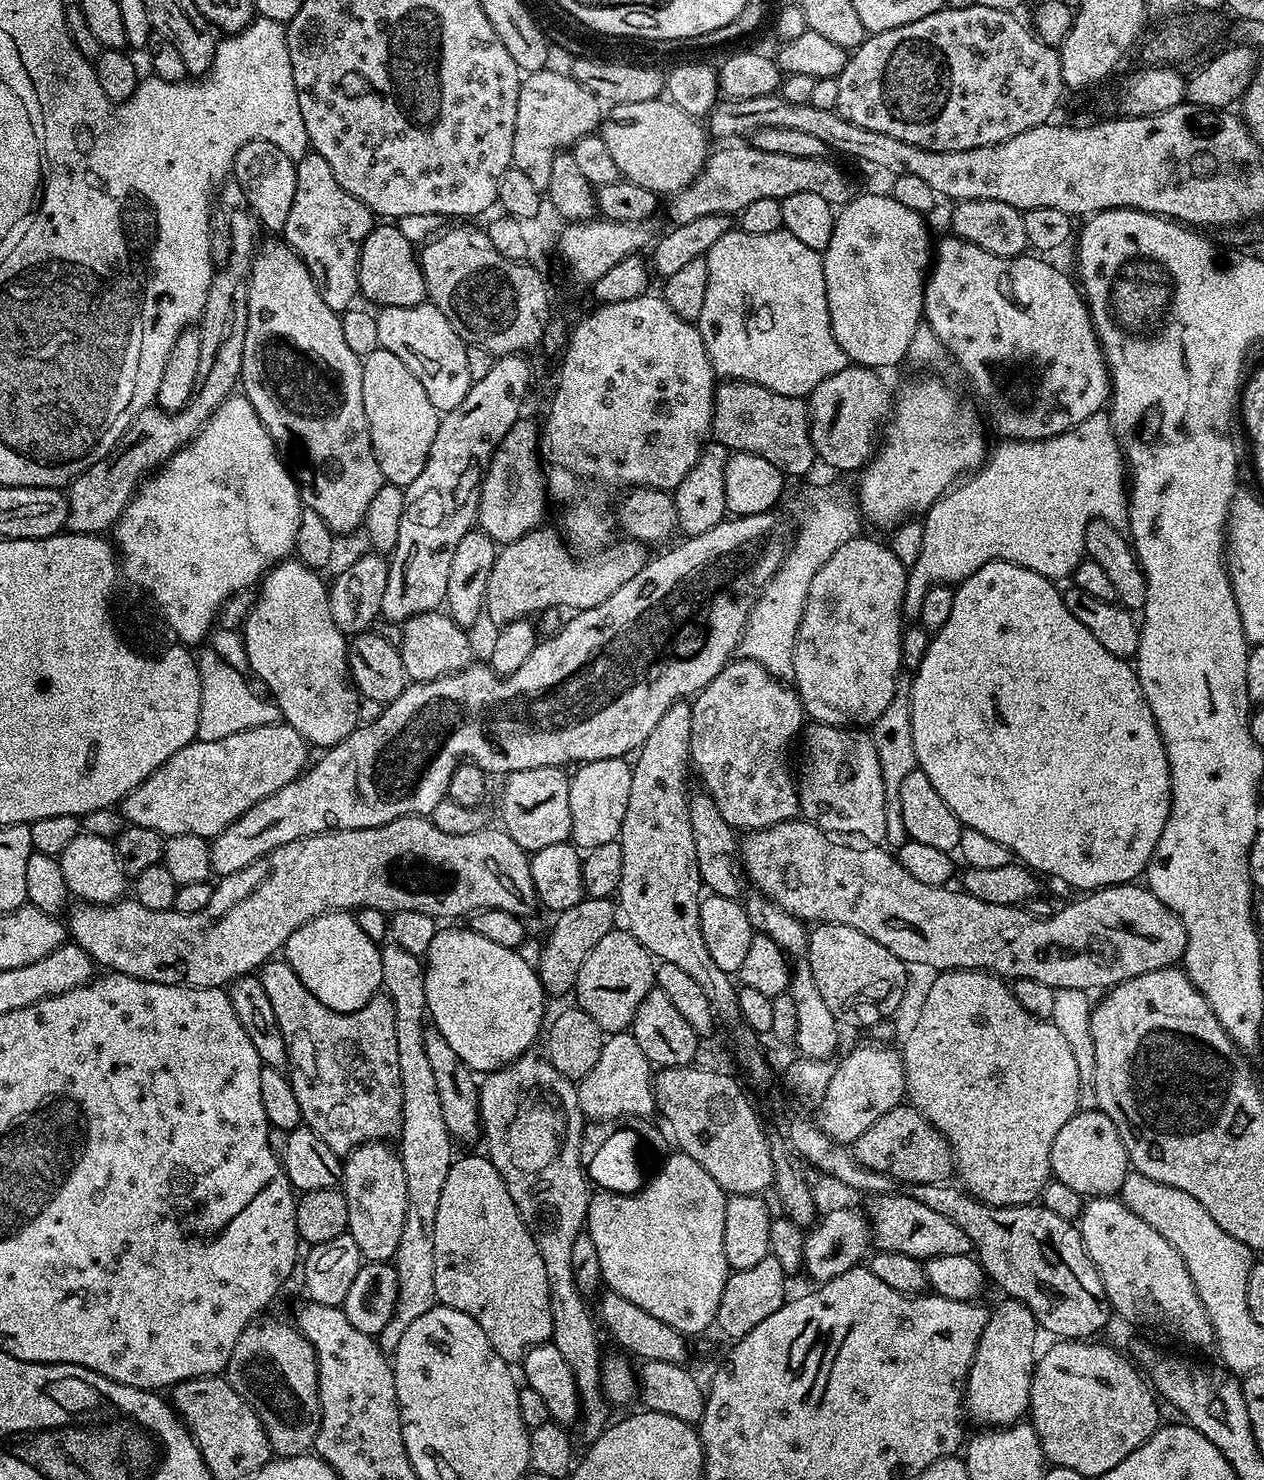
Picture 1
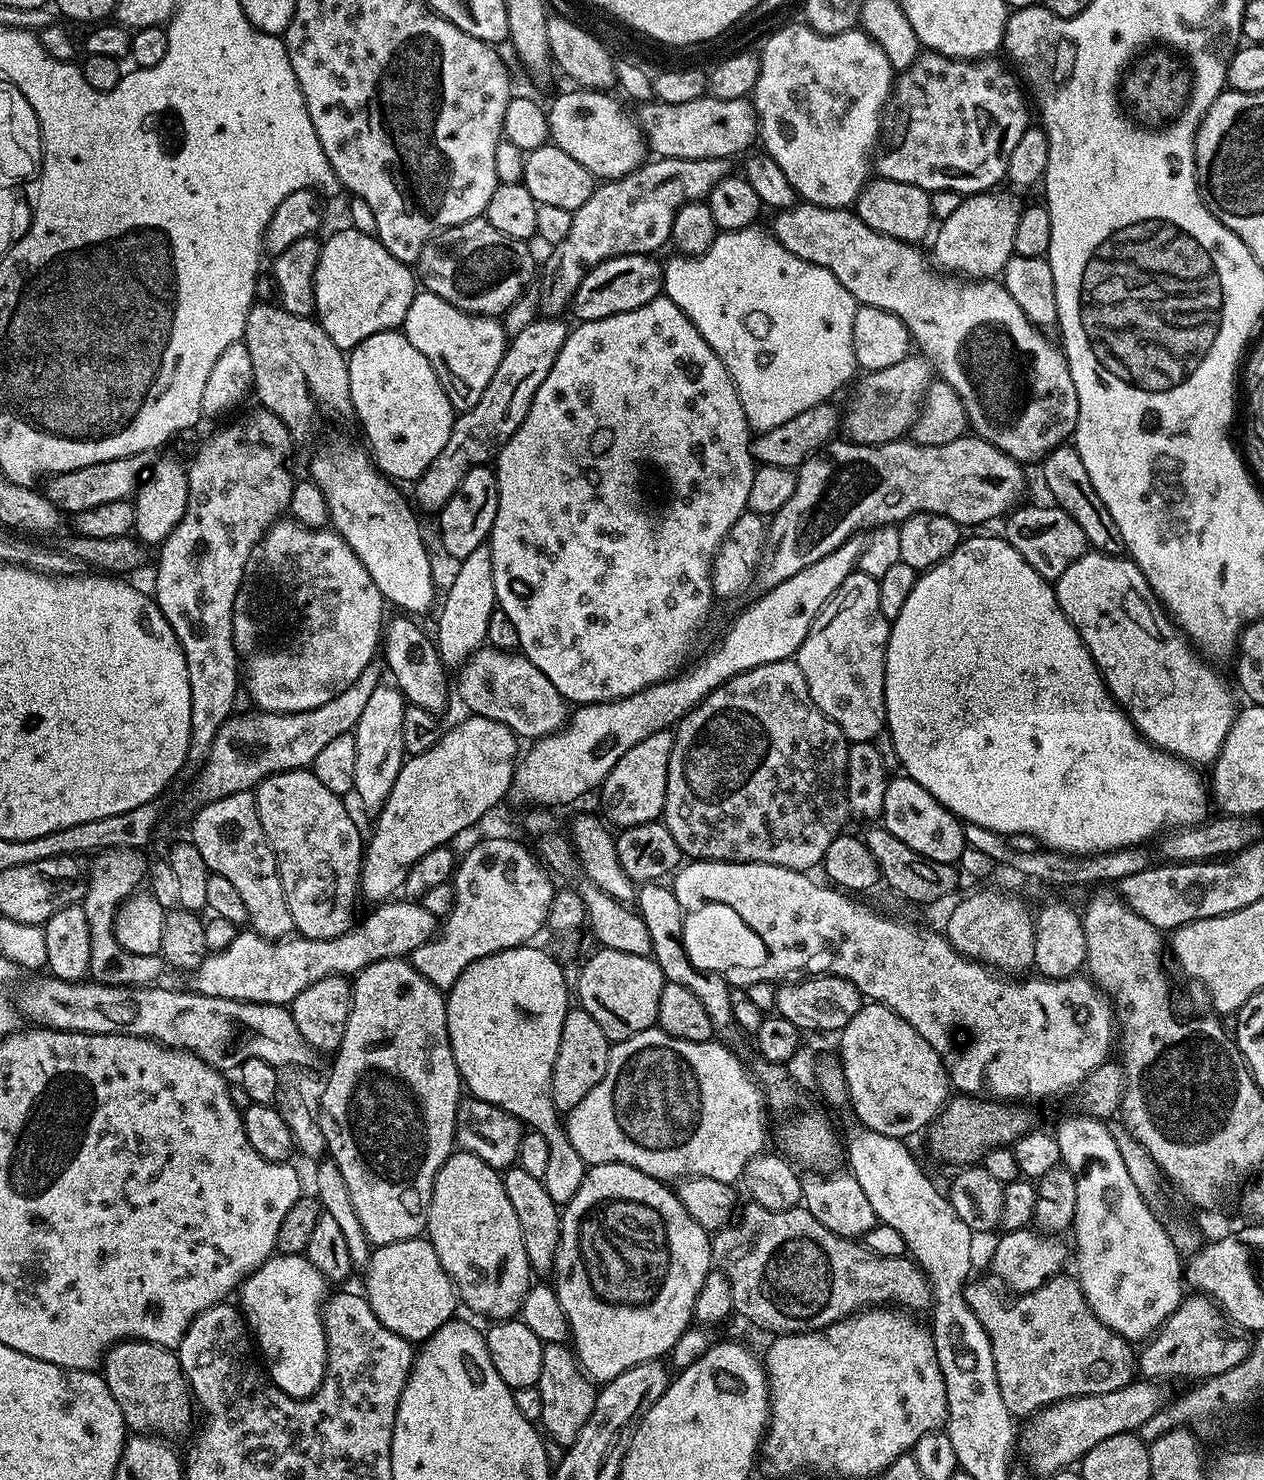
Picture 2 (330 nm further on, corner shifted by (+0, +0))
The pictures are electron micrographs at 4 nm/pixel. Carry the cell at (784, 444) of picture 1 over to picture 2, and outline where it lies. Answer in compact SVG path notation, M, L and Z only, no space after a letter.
M909 354L886 370L868 372L852 404L852 436L858 444L892 444L903 440L920 417L928 390L934 383L934 368L923 355Z

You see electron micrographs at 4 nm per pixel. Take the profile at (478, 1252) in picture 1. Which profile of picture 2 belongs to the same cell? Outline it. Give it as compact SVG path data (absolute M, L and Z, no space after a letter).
M453 1151L438 1170L432 1187L428 1207L426 1238L438 1254L438 1262L452 1279L459 1303L480 1316L489 1316L489 1321L510 1320L519 1313L524 1295L534 1280L534 1273L526 1258L526 1246L522 1246L522 1226L518 1226L518 1214L506 1198L504 1177L482 1158L472 1152Z

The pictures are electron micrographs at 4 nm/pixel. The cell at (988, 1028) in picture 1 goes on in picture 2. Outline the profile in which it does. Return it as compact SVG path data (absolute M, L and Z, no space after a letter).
M980 886L977 892L964 896L952 908L948 916L948 941L963 956L978 960L985 966L1003 970L1008 974L1020 974L1023 968L1034 965L1034 934L1036 925L1033 913L1016 896L999 892L996 888Z

